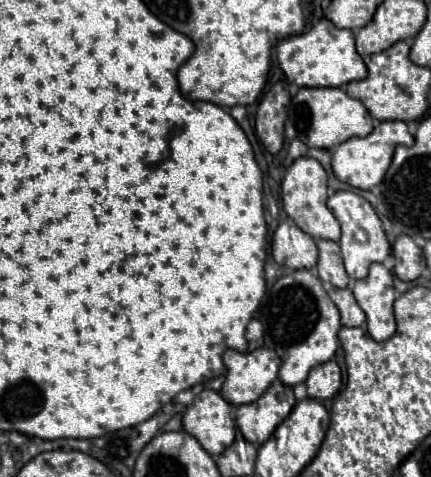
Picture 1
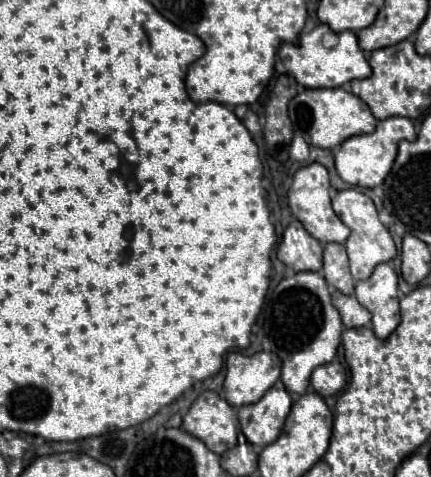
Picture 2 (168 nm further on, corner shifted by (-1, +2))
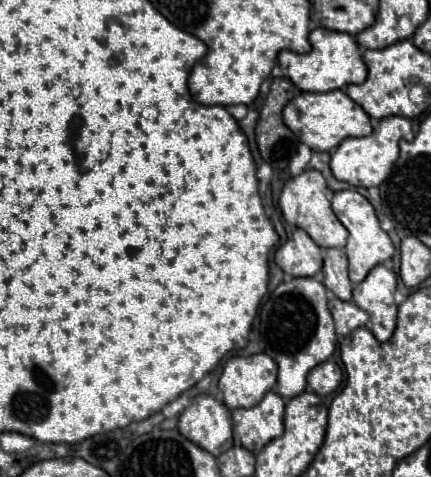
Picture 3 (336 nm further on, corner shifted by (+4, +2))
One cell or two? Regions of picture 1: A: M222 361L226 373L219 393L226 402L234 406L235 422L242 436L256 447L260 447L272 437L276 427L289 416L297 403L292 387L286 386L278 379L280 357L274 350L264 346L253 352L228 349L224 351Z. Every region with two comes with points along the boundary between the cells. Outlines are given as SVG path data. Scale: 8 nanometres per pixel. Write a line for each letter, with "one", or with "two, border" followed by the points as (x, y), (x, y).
A: two, border (277, 377), (254, 401), (240, 404), (235, 408)

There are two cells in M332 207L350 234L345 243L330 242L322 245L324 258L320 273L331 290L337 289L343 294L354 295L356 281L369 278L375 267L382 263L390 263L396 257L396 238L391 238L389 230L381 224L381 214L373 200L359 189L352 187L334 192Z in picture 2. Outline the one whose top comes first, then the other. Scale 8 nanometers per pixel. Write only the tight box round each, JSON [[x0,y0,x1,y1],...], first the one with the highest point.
[[332,189,398,281],[320,242,356,295]]

